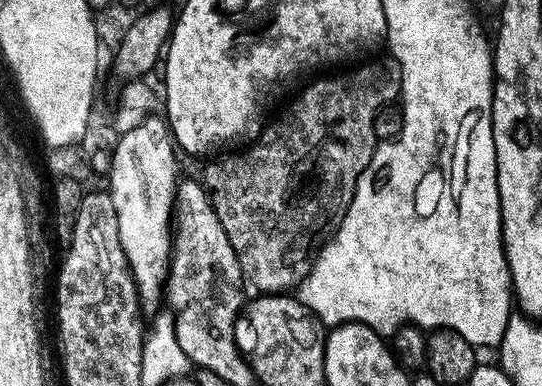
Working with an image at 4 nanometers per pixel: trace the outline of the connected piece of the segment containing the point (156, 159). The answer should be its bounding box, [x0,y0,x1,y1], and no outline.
[106,115,178,314]

